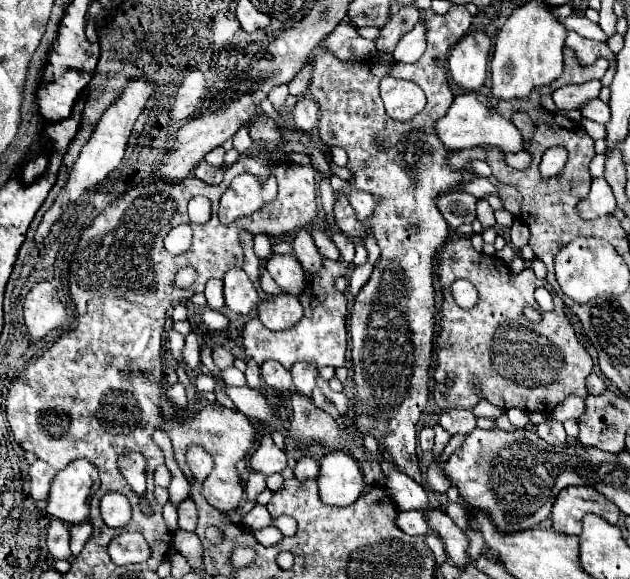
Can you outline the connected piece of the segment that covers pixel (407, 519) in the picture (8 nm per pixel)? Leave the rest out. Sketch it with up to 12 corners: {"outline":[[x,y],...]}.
{"outline":[[399,512],[397,528],[405,534],[437,532],[427,526],[423,514]]}

